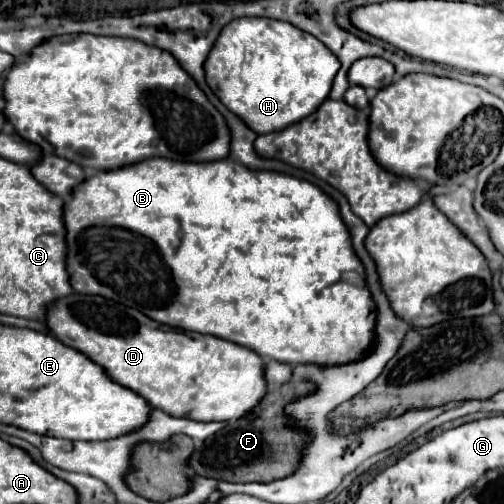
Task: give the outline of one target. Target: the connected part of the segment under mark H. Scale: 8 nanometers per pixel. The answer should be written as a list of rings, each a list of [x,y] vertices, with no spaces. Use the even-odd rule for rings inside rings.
[[[241,17],[225,25],[207,55],[207,85],[219,101],[257,135],[283,131],[311,115],[327,97],[339,59],[315,37],[287,25],[259,17]]]

